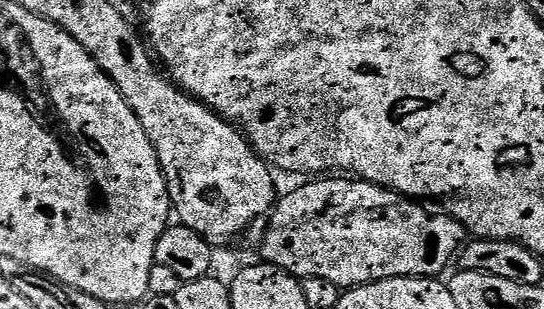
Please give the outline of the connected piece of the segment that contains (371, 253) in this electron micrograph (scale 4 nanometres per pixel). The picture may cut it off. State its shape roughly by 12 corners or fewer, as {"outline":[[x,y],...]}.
{"outline":[[367,180],[278,197],[262,259],[346,290],[435,278],[446,211]]}

